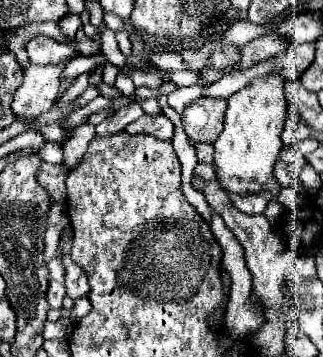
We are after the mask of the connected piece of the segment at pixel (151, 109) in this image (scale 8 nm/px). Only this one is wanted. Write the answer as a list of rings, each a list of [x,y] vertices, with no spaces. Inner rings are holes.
[[[155,97],[147,99],[136,98],[135,101],[141,104],[144,112],[148,115],[157,115],[163,113]]]

